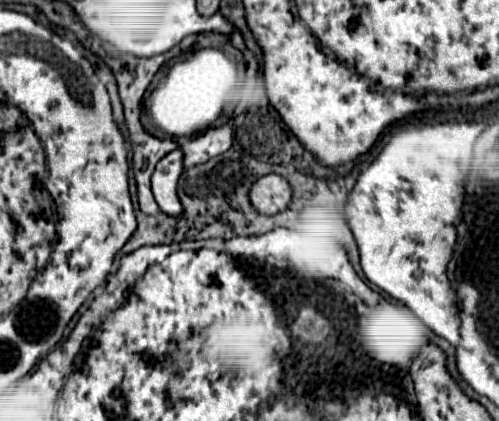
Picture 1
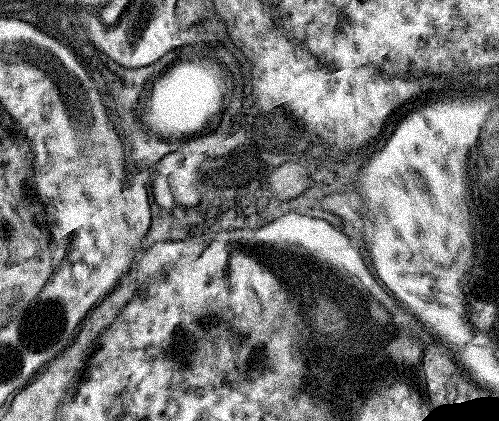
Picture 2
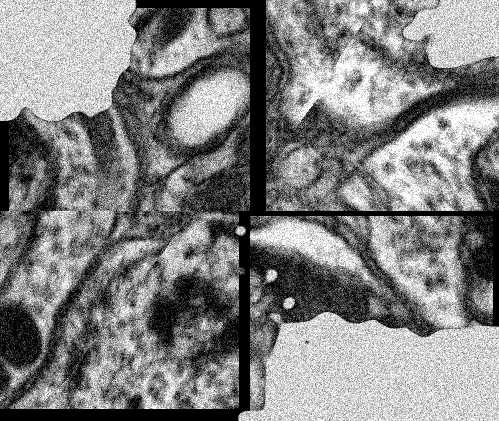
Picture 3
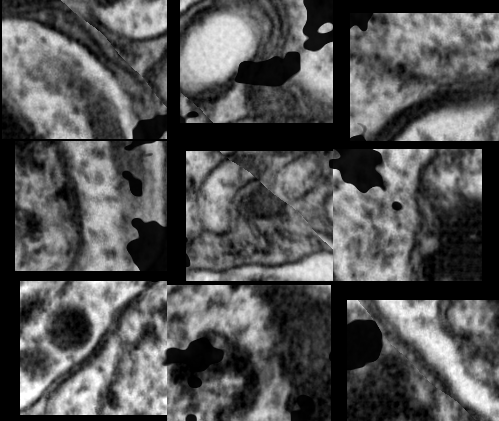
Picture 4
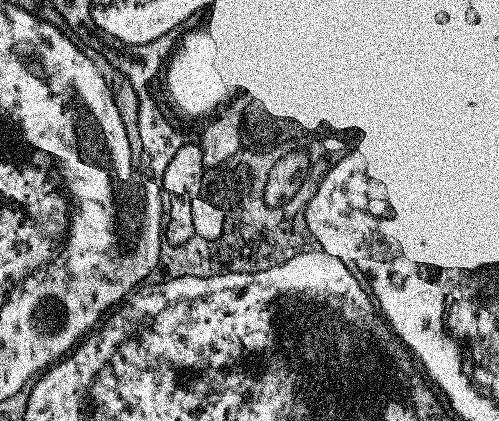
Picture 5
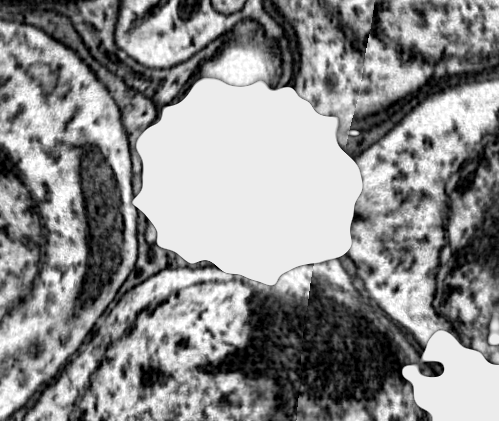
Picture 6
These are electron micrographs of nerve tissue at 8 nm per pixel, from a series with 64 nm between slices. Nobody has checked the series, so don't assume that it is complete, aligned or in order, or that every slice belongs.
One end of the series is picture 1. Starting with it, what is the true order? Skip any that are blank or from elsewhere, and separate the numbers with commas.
1, 2, 3, 4, 5, 6

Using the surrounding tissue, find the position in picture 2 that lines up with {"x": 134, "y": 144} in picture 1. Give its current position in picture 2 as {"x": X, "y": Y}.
{"x": 125, "y": 149}

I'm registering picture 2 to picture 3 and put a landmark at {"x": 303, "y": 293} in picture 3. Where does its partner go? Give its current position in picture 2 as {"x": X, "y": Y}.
{"x": 308, "y": 286}

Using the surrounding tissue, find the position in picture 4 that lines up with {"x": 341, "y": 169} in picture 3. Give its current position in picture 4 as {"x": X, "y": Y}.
{"x": 327, "y": 188}

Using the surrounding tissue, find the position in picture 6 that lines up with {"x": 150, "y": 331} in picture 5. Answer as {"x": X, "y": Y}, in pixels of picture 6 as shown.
{"x": 127, "y": 334}

